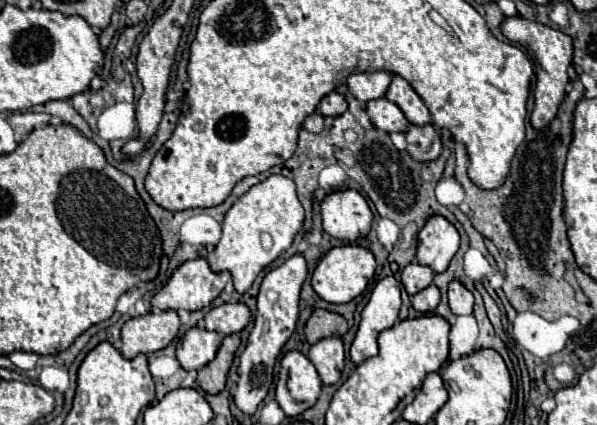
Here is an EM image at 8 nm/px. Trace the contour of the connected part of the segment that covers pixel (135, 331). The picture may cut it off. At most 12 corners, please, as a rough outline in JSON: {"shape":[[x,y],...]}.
{"shape":[[173,310],[123,324],[121,354],[163,350],[177,338]]}

